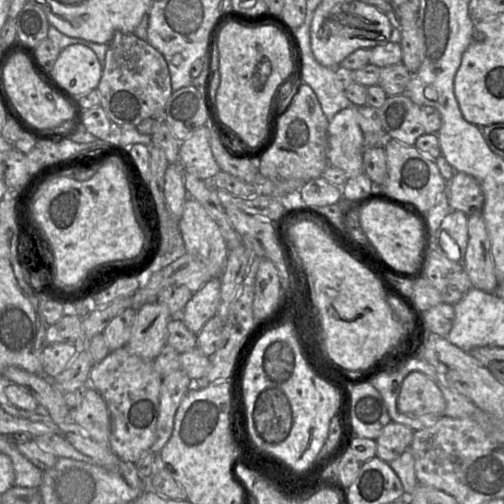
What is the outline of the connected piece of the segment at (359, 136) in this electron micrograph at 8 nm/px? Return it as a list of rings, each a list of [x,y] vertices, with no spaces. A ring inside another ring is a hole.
[[[351,106],[339,111],[329,122],[329,166],[345,171],[350,177],[363,173],[364,133],[358,124],[358,107]]]

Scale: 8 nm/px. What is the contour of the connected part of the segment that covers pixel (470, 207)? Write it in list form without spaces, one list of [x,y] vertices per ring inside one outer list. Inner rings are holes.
[[[456,172],[448,181],[448,204],[451,210],[467,216],[481,214],[484,194],[476,179],[467,173]]]

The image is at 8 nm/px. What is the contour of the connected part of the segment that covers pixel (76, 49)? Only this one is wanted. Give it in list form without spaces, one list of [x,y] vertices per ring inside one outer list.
[[[72,44],[60,50],[49,72],[71,94],[82,95],[97,88],[103,63],[89,47]]]

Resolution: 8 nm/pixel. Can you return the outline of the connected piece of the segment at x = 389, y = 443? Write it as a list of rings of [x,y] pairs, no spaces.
[[[391,421],[376,439],[376,456],[387,463],[397,459],[410,447],[413,434],[414,431],[406,425]]]

